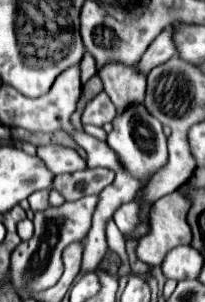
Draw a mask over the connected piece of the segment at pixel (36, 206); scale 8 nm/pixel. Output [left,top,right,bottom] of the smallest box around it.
[29,190,49,212]

